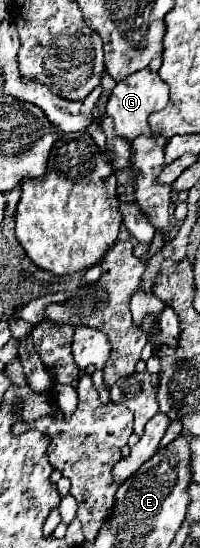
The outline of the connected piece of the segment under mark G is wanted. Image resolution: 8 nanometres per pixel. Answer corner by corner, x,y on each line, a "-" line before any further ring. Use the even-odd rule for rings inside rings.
141,69
129,77
125,77
123,81
119,81
109,97
107,103
107,115
115,121
115,131
117,135
121,135
127,141
133,141
139,135
149,135
153,137
153,133
149,131
149,115
153,111
159,111
161,107
165,107
169,99
169,87
167,83
161,81
161,77
151,71
151,69

